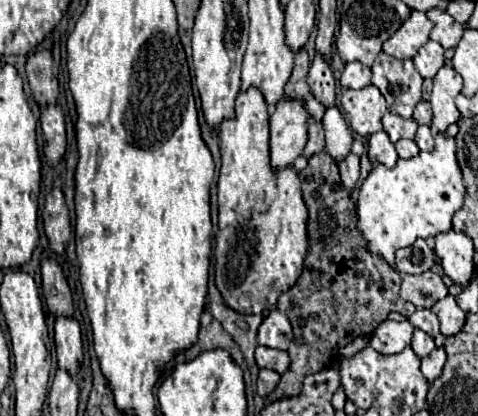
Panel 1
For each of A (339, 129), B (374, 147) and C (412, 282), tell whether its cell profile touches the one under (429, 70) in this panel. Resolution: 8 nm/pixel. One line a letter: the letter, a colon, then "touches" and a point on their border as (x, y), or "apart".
A: apart
B: apart
C: apart

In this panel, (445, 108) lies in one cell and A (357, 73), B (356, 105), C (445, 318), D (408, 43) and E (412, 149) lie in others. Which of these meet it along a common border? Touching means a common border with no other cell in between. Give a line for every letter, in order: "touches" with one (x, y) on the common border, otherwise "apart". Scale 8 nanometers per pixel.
A: apart
B: apart
C: apart
D: apart
E: apart

